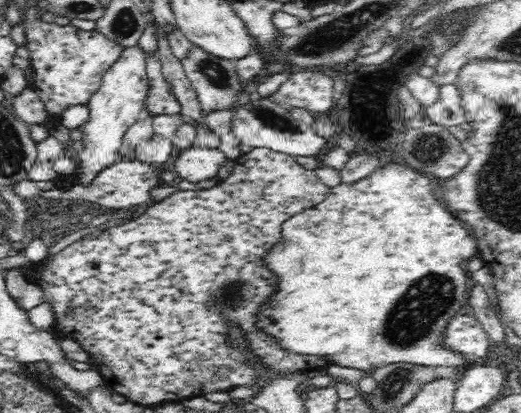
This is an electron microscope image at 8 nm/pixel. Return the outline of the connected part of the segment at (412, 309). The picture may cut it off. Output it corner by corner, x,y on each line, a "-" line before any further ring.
391,163
391,165
385,165
385,167
375,170
372,175
359,183
353,183
353,185
341,183
337,187
331,188
329,196
321,204
283,221
279,242
261,257
263,268
267,268
277,275
277,291
273,293
273,303
271,305
265,303
265,307
259,311
257,327
261,331
269,333
271,337
275,337
277,344
287,352
300,356
323,358
323,360
327,360
327,365
335,364
363,370
366,374
369,374
373,367
378,368
394,363
434,368
438,365
441,367
463,365
467,361
467,355
449,349
444,345
442,339
449,321
459,314
463,303
468,301
470,277
467,272
463,271
461,265
463,265
463,259
475,256
477,249
475,249
475,239
469,235
469,231
465,231
465,227
461,227
459,221
439,205
439,201
433,195
435,187
437,187
436,180
432,177
405,167
405,165

